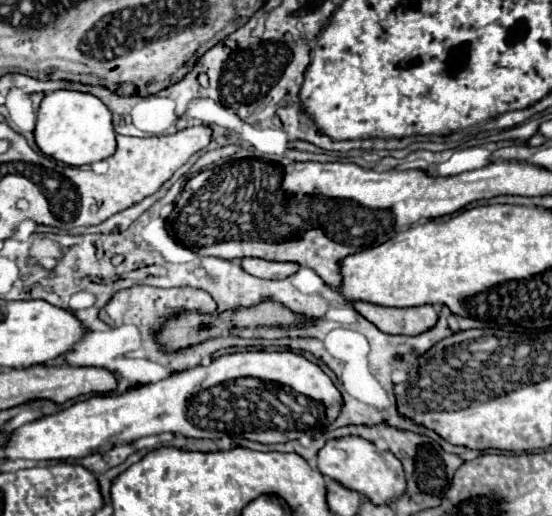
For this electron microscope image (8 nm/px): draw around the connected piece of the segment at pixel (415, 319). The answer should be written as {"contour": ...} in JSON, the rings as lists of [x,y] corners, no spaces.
{"contour":[[[356,300],[352,306],[370,320],[376,328],[380,328],[386,334],[406,334],[416,336],[420,332],[426,332],[436,324],[438,314],[432,306],[416,306],[416,308],[388,308],[378,306],[370,302]]]}

